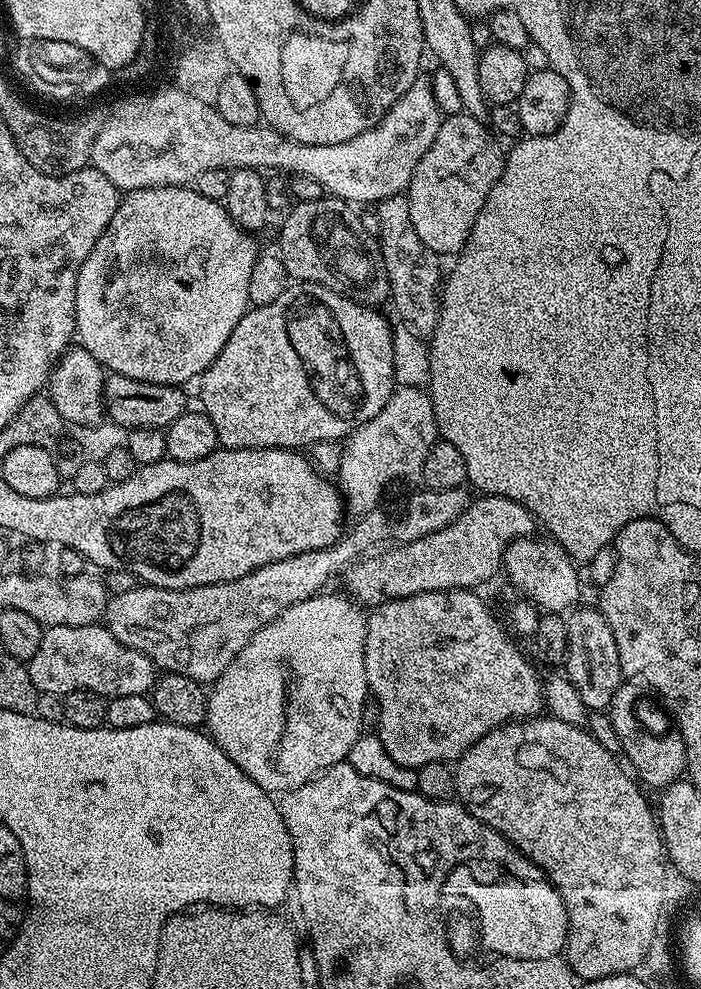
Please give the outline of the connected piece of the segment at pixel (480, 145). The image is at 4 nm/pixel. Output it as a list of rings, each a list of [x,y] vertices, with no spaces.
[[[448,114],[441,119],[438,134],[430,150],[422,154],[422,162],[418,162],[412,181],[406,189],[410,222],[418,238],[422,238],[422,242],[431,252],[456,254],[467,245],[470,230],[474,228],[474,218],[479,217],[478,210],[484,209],[486,198],[491,196],[492,187],[500,182],[500,175],[506,167],[506,152],[503,147],[500,149],[499,142],[501,143],[490,131],[487,123],[476,121],[465,114]]]

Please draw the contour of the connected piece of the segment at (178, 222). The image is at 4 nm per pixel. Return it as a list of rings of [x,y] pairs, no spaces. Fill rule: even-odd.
[[[177,186],[175,188],[139,188],[137,192],[127,193],[121,199],[114,218],[110,218],[110,226],[94,242],[94,250],[82,262],[78,270],[76,283],[76,336],[79,347],[98,358],[109,373],[125,376],[131,380],[141,380],[151,384],[187,385],[187,380],[195,381],[203,376],[204,371],[218,358],[222,346],[230,338],[234,326],[244,317],[250,305],[248,302],[248,287],[250,286],[250,270],[254,270],[254,262],[258,255],[256,244],[249,233],[239,228],[228,216],[223,203],[211,200],[196,192],[192,186]]]

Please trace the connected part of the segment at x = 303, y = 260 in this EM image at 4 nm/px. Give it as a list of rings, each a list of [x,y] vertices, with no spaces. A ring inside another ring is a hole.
[[[327,194],[320,196],[317,200],[301,200],[293,203],[287,209],[288,217],[280,228],[280,248],[278,255],[280,261],[286,266],[289,277],[293,281],[305,284],[321,284],[335,292],[342,292],[352,300],[361,302],[371,301],[373,305],[380,306],[383,300],[389,299],[388,275],[386,270],[378,270],[374,266],[374,258],[377,253],[374,251],[374,240],[368,234],[368,228],[360,221],[360,216],[355,207],[346,200],[339,200],[336,196]],[[372,280],[372,292],[364,288]]]

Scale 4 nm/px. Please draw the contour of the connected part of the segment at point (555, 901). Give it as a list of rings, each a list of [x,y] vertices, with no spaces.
[[[523,878],[516,880],[500,880],[498,882],[475,883],[475,900],[480,905],[482,918],[488,924],[504,924],[504,955],[503,959],[536,961],[542,958],[556,957],[567,947],[568,915],[564,900],[555,887],[547,881],[527,881]]]

